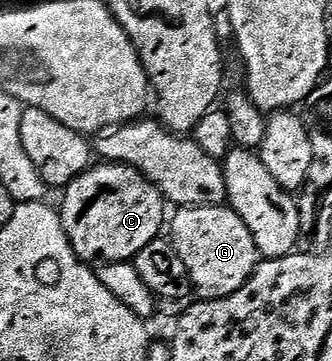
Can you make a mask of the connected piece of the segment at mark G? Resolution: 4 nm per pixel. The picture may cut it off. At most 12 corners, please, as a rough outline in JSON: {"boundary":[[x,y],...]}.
{"boundary":[[228,206],[182,208],[171,243],[194,289],[229,296],[259,253]]}

